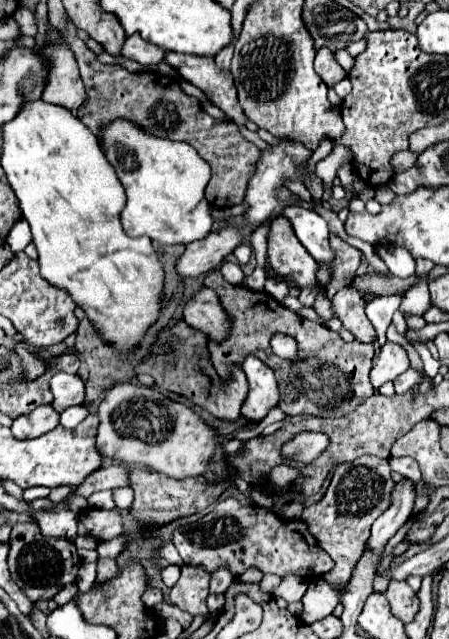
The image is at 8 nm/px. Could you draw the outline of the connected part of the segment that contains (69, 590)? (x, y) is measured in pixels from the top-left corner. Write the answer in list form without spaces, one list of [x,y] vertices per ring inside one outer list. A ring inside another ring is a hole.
[[[71,583],[71,585],[65,585],[65,589],[59,591],[57,597],[53,597],[53,601],[55,601],[57,605],[63,605],[63,603],[69,603],[75,595],[77,595],[77,585]]]

